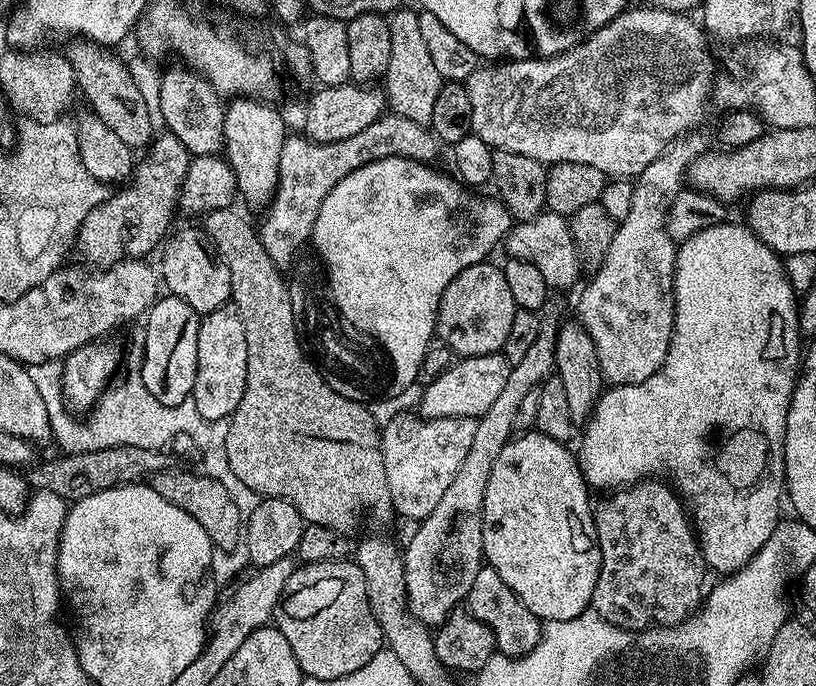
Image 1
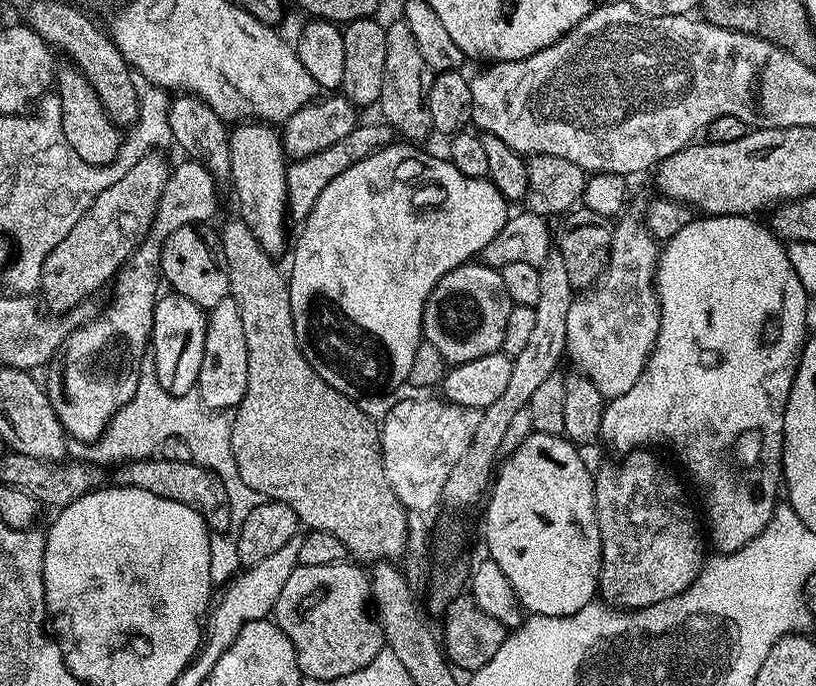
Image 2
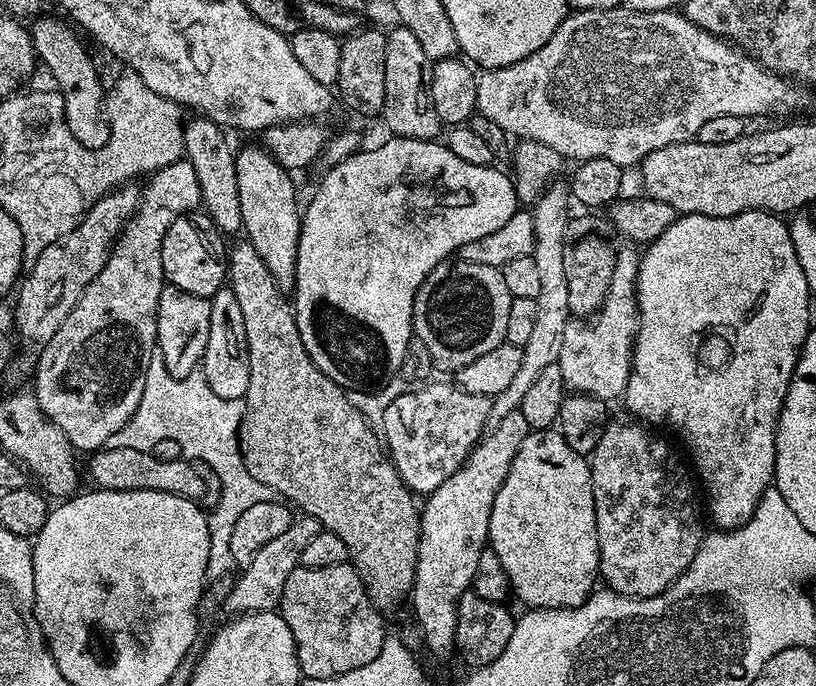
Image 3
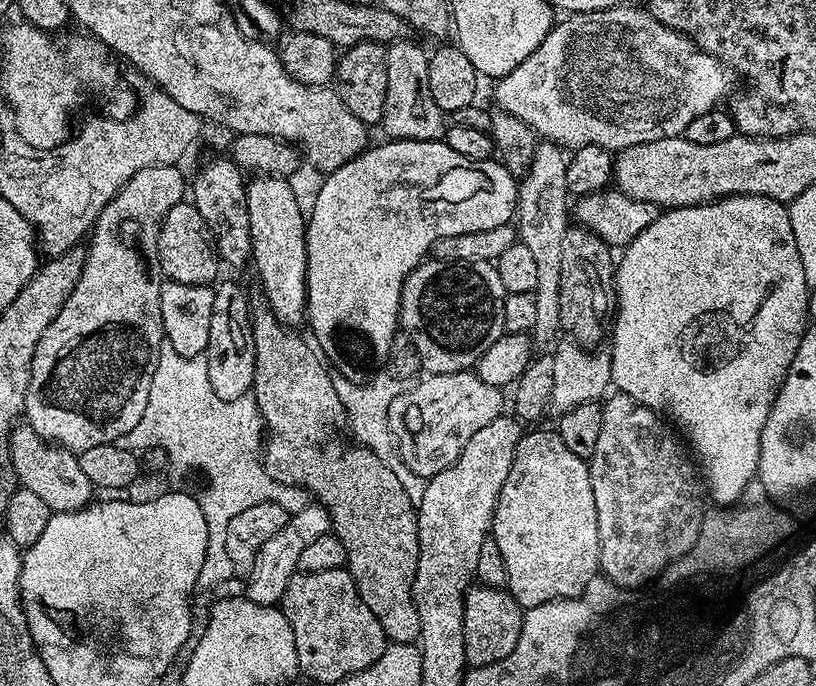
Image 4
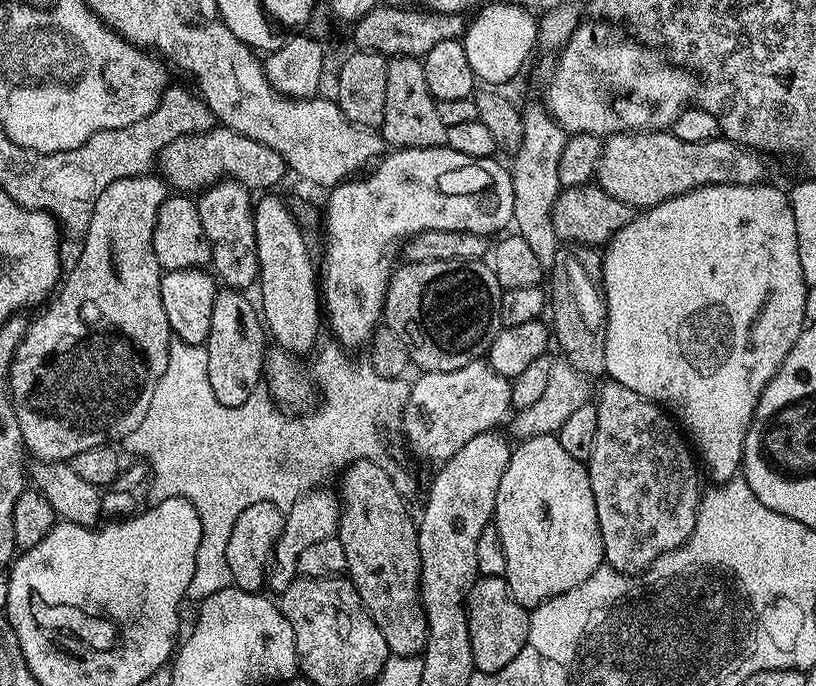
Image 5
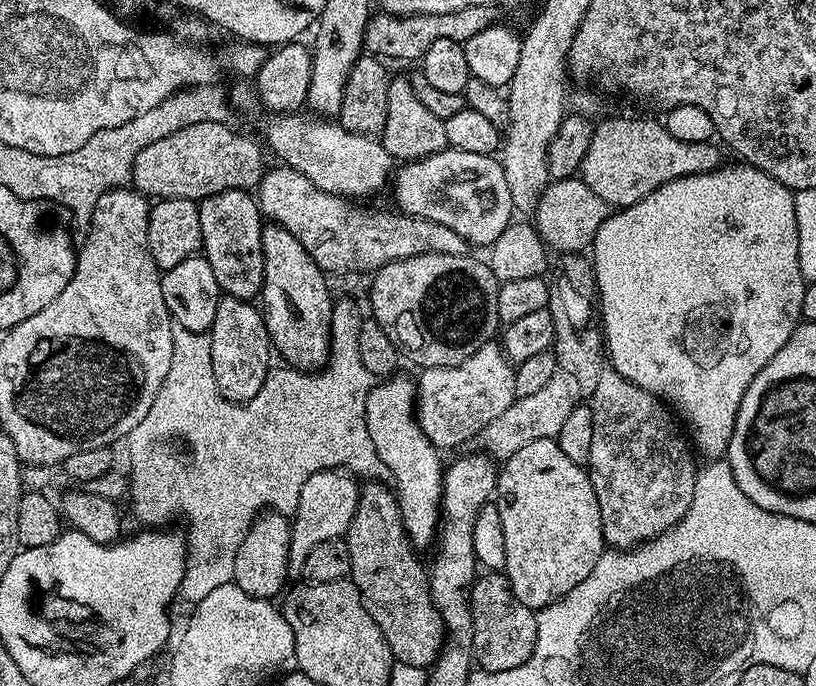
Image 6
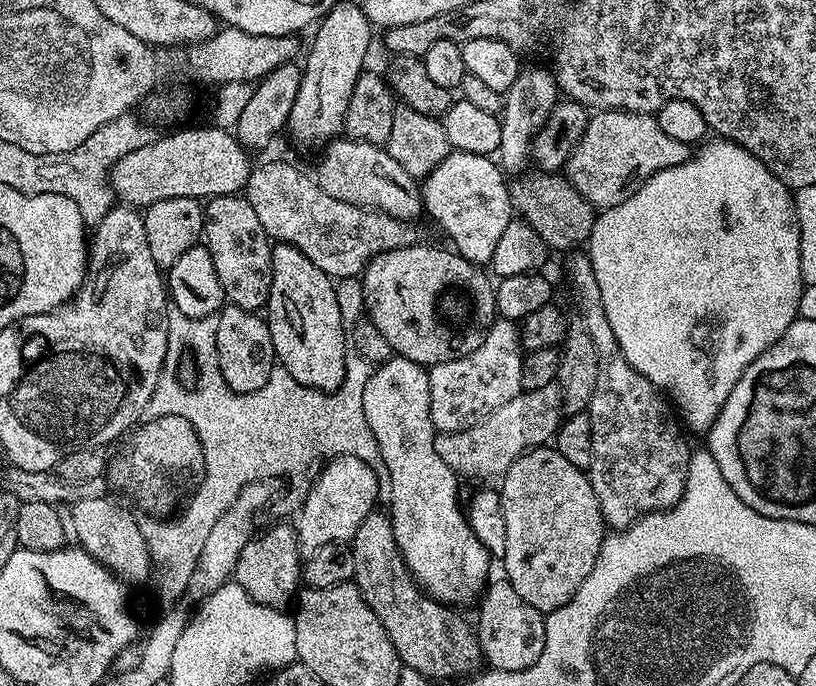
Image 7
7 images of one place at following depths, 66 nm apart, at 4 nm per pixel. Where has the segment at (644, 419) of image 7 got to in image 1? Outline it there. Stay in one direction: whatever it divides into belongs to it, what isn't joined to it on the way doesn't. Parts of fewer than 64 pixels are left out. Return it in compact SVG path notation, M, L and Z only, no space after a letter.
M645 478L638 484L631 485L627 488L621 488L613 491L609 500L604 500L595 505L594 515L596 518L596 537L600 543L600 573L598 582L594 586L594 594L590 605L591 611L598 613L606 622L614 626L624 628L627 632L643 632L651 629L653 626L667 626L669 624L679 624L687 616L692 615L702 603L702 597L706 592L706 583L704 584L704 572L706 565L704 555L700 549L700 541L694 535L694 525L686 511L685 503L681 497L677 496L675 491L663 479Z

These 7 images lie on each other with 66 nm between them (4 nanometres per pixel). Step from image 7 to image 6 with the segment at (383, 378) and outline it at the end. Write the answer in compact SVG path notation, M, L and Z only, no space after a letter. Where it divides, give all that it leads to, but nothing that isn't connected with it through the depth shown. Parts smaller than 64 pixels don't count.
M397 374L381 379L369 390L364 417L370 442L374 442L374 450L378 450L378 458L382 458L382 462L386 462L392 471L406 534L413 548L423 550L431 549L438 536L445 465L440 464L441 449L435 448L422 430L416 414L417 403L417 381Z

